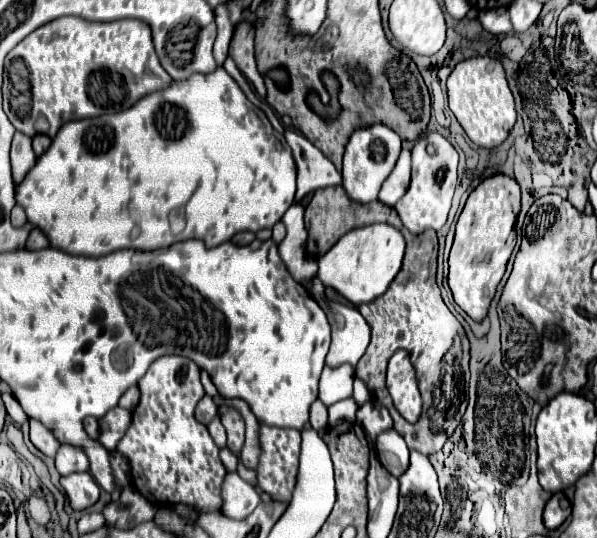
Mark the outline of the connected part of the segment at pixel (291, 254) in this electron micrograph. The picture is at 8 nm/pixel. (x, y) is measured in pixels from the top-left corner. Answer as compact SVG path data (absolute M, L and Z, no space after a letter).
M293 204L285 212L281 222L287 226L287 236L279 244L279 254L285 260L287 270L299 282L307 282L307 280L317 276L317 262L305 250L307 228L305 228L305 222L303 222L303 210L305 208L301 204Z

